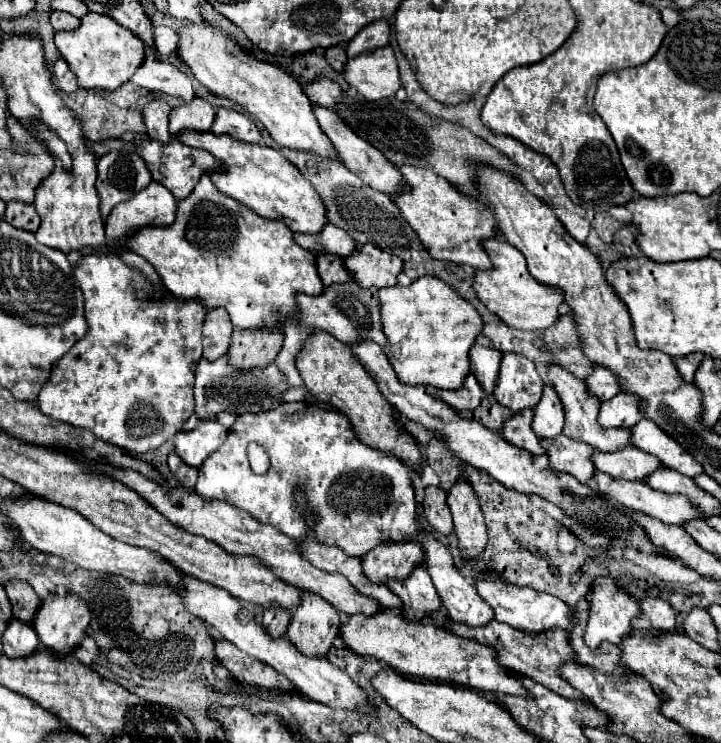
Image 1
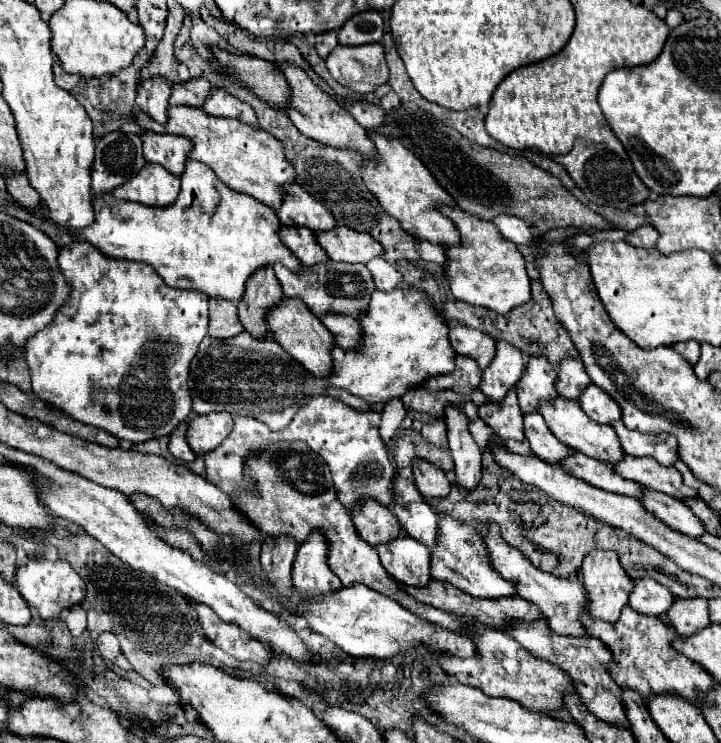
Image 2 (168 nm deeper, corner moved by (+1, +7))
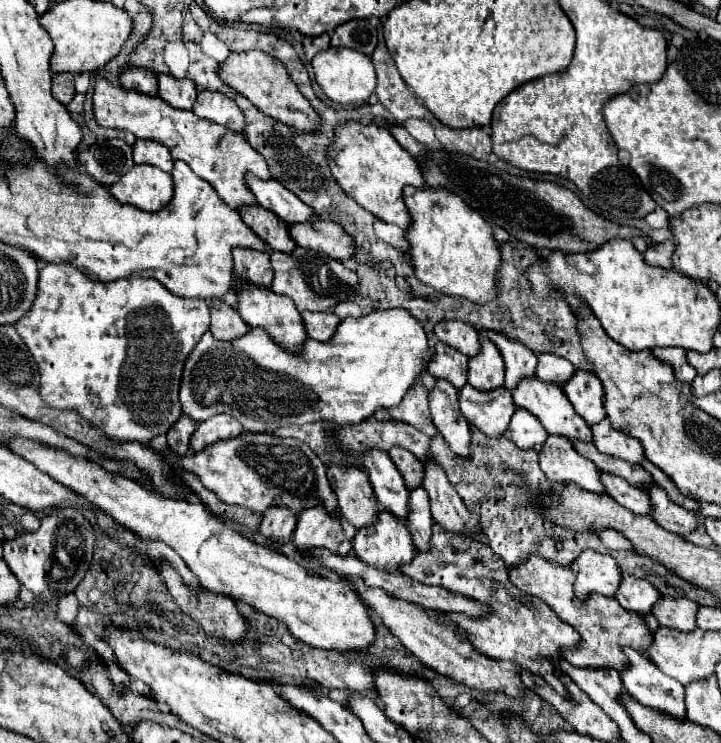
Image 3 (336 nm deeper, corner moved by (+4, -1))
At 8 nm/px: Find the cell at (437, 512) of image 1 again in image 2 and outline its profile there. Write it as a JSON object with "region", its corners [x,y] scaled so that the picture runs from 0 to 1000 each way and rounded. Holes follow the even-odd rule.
{"region":[[[578,616],[573,624],[570,624],[570,633],[573,633],[573,643],[576,643],[576,654],[581,657],[581,662],[589,668],[589,670],[614,670],[623,665],[623,643],[617,641],[617,635],[612,630],[606,630],[603,624],[587,619],[587,616]]]}

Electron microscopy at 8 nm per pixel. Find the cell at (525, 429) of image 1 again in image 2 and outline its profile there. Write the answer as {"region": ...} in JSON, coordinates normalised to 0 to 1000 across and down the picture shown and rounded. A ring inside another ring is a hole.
{"region":[[[714,525],[703,528],[695,541],[675,541],[664,546],[664,563],[698,592],[725,592],[725,557],[720,552]]]}

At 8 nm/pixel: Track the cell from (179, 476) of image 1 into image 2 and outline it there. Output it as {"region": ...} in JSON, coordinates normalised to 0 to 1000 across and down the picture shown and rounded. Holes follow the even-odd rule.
{"region":[[[259,568],[248,571],[248,576],[243,576],[243,581],[237,581],[237,595],[234,595],[234,606],[243,616],[254,619],[254,622],[268,622],[270,611],[265,608],[259,592],[257,592],[257,581],[259,581]]]}

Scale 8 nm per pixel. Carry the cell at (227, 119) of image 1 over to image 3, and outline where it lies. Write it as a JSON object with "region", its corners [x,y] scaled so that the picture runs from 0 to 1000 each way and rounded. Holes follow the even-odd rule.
{"region":[[[280,121],[272,132],[266,151],[277,159],[286,159],[305,170],[313,170],[319,175],[336,178],[336,172],[338,172],[338,153],[333,151],[330,140],[308,124]]]}

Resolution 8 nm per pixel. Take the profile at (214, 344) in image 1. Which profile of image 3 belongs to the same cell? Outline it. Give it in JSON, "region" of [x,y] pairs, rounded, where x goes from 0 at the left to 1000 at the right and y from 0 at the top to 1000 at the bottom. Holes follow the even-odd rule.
{"region":[[[297,404],[291,409],[291,423],[291,447],[300,458],[325,458],[347,444],[347,439],[333,428],[330,417],[311,404]]]}

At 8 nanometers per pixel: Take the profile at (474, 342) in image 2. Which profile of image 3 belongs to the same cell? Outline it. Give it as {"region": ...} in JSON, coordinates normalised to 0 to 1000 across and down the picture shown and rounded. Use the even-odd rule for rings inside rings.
{"region":[[[610,433],[605,441],[602,441],[605,452],[610,460],[621,463],[624,468],[632,468],[635,474],[646,476],[646,479],[660,479],[666,474],[666,458],[663,458],[663,444],[652,436],[644,436],[644,433]]]}

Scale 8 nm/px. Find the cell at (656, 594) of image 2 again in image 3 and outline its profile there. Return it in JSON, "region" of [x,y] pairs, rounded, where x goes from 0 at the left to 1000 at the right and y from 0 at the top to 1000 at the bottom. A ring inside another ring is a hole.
{"region":[[[865,775],[854,797],[854,808],[863,813],[863,818],[868,818],[871,824],[882,824],[888,829],[902,826],[915,805],[918,799],[896,778],[882,775]]]}

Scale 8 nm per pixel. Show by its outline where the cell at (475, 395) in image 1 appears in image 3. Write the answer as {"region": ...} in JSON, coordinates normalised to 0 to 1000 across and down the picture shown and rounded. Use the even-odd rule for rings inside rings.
{"region":[[[607,460],[602,468],[602,479],[594,487],[591,498],[602,509],[616,509],[621,511],[630,522],[641,522],[649,514],[649,479],[638,476],[630,468],[621,468],[619,463]]]}

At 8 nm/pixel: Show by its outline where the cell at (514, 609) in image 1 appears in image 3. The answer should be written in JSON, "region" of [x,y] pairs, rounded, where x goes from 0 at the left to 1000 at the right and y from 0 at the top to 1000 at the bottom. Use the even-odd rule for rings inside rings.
{"region":[[[577,657],[569,662],[569,694],[566,694],[566,713],[574,724],[574,732],[583,743],[594,743],[599,727],[599,692],[594,678],[594,662],[588,657]]]}

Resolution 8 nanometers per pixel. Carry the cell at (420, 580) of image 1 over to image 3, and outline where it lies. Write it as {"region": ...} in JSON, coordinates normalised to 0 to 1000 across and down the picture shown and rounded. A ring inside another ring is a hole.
{"region":[[[533,686],[521,705],[494,716],[488,735],[499,754],[530,770],[549,770],[577,748],[577,732],[571,732],[566,711]]]}

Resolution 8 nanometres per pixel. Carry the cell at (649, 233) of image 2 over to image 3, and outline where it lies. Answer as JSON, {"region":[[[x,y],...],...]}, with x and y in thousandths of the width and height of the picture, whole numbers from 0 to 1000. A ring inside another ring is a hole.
{"region":[[[924,323],[915,328],[904,328],[896,334],[896,339],[890,342],[893,350],[902,358],[915,358],[915,361],[932,361],[932,339],[935,339],[935,326]]]}

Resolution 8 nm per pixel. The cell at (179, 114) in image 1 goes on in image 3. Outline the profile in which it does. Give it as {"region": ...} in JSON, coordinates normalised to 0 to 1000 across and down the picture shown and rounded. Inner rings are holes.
{"region":[[[222,100],[219,102],[219,129],[233,137],[239,145],[250,148],[266,148],[266,140],[272,135],[272,113],[266,108],[244,108],[239,102]]]}

